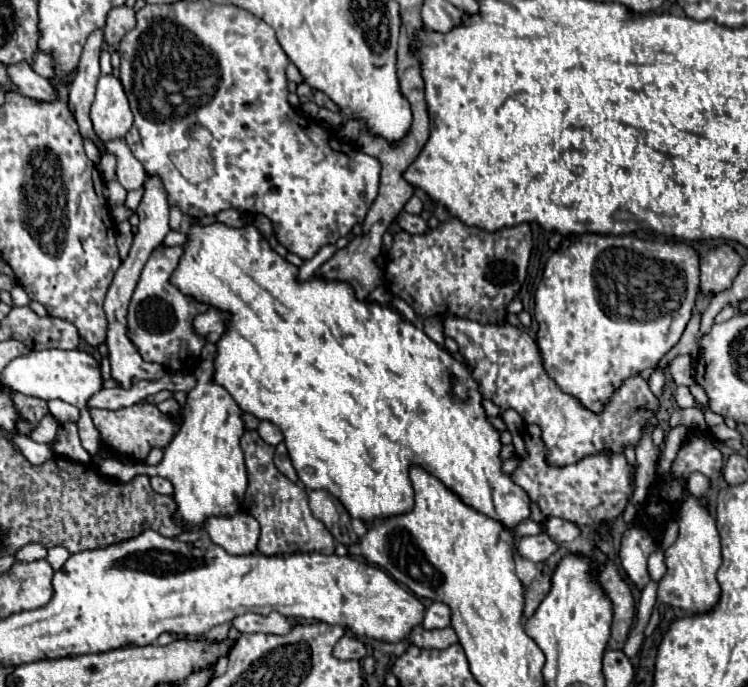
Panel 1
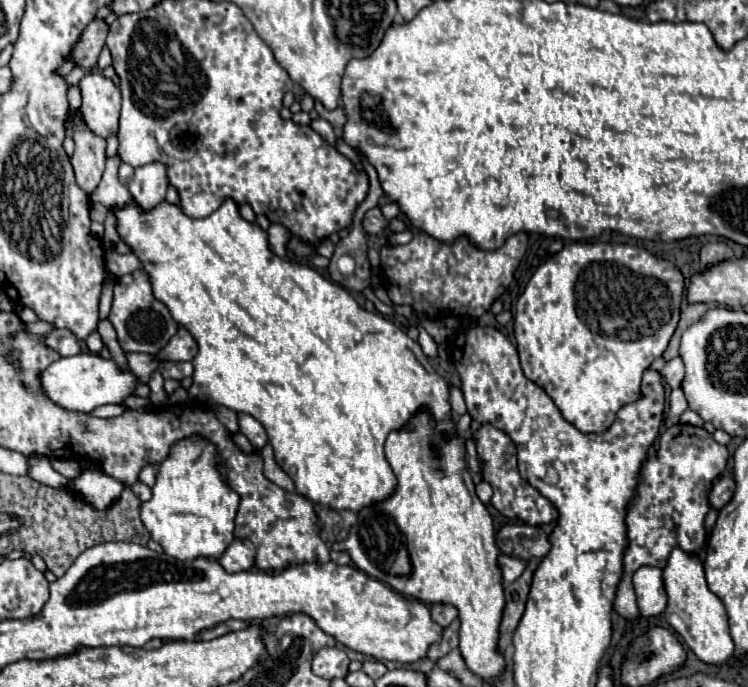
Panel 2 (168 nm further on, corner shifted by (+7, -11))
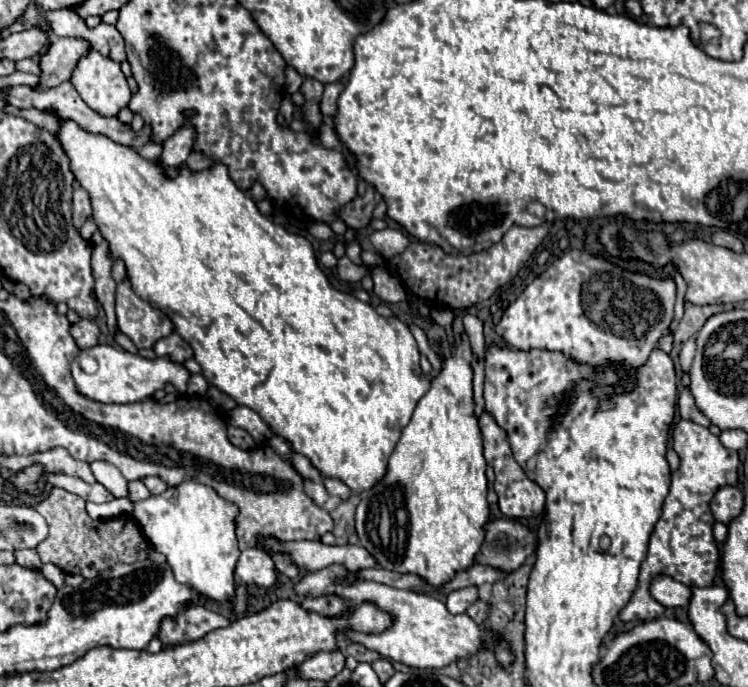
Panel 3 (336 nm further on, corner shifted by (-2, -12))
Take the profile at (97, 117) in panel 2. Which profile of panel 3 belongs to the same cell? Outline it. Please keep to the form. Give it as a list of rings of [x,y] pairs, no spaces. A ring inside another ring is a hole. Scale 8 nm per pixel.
[[[89,50],[85,56],[79,58],[73,76],[71,76],[71,84],[77,88],[77,92],[83,96],[85,104],[89,108],[93,108],[95,112],[103,114],[103,116],[117,116],[117,112],[121,110],[121,106],[127,106],[131,100],[131,90],[127,86],[127,80],[121,72],[119,62],[101,56],[97,50]]]

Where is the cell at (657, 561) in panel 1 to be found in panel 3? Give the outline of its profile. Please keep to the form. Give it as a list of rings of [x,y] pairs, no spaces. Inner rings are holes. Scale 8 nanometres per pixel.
[[[657,576],[651,582],[651,594],[655,600],[659,600],[665,608],[673,606],[687,606],[691,600],[691,588],[669,578],[669,576]]]

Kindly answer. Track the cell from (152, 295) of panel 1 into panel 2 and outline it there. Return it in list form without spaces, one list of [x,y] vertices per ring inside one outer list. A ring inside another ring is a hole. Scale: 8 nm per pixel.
[[[138,269],[134,273],[128,273],[116,279],[114,303],[112,303],[112,311],[108,319],[112,321],[118,333],[118,343],[126,353],[158,355],[178,331],[178,323],[172,319],[168,307],[154,297],[150,277],[144,269]]]

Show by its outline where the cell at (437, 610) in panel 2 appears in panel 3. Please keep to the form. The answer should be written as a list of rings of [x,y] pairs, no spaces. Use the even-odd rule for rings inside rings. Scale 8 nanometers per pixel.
[[[467,586],[461,590],[455,590],[447,596],[447,610],[451,614],[463,614],[477,598],[479,598],[479,588],[477,586]]]

